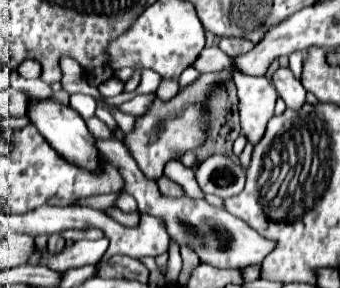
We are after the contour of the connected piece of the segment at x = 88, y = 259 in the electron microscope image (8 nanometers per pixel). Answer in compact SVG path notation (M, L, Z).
M98 239L98 241L74 241L68 243L58 255L50 255L48 249L40 249L34 247L32 255L28 257L28 265L44 265L48 269L54 271L66 271L66 269L74 269L74 267L82 267L82 265L94 265L102 259L104 251L108 249L108 239Z

